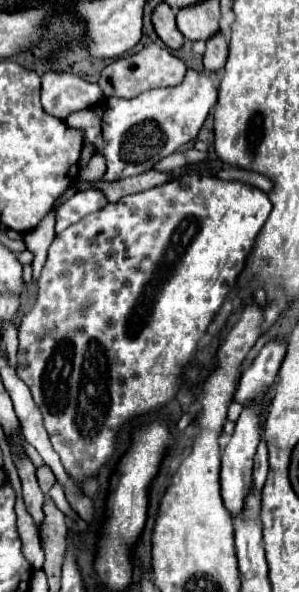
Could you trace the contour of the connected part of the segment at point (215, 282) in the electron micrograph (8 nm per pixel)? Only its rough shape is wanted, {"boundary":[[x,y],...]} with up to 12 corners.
{"boundary":[[198,174],[60,232],[18,376],[82,486],[170,402],[272,204]]}

